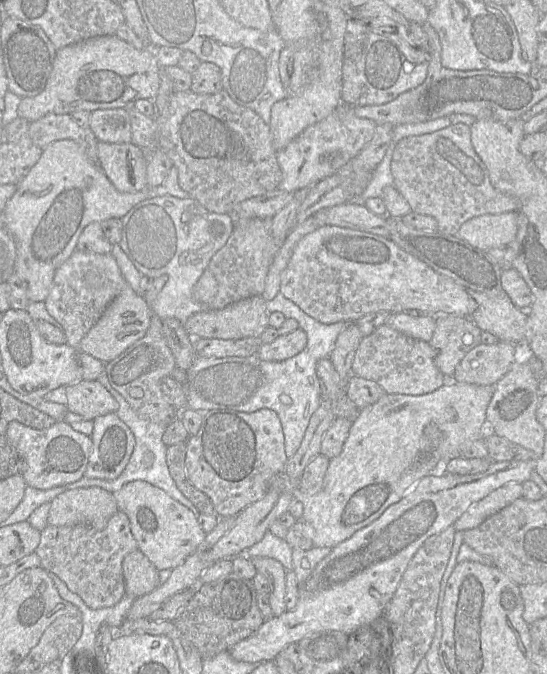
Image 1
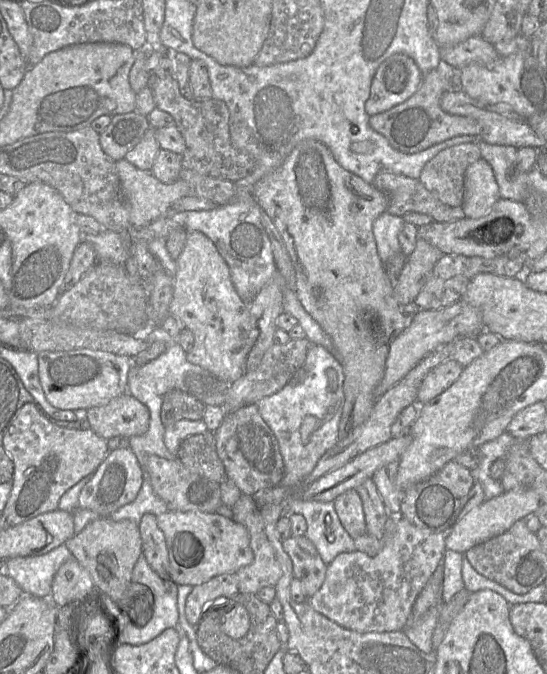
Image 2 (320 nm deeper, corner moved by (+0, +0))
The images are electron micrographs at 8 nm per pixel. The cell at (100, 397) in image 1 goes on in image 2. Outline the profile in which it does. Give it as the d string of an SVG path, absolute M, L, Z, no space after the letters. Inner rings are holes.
M127 393L105 405L87 409L86 415L90 429L105 440L143 435L149 427L148 409Z

